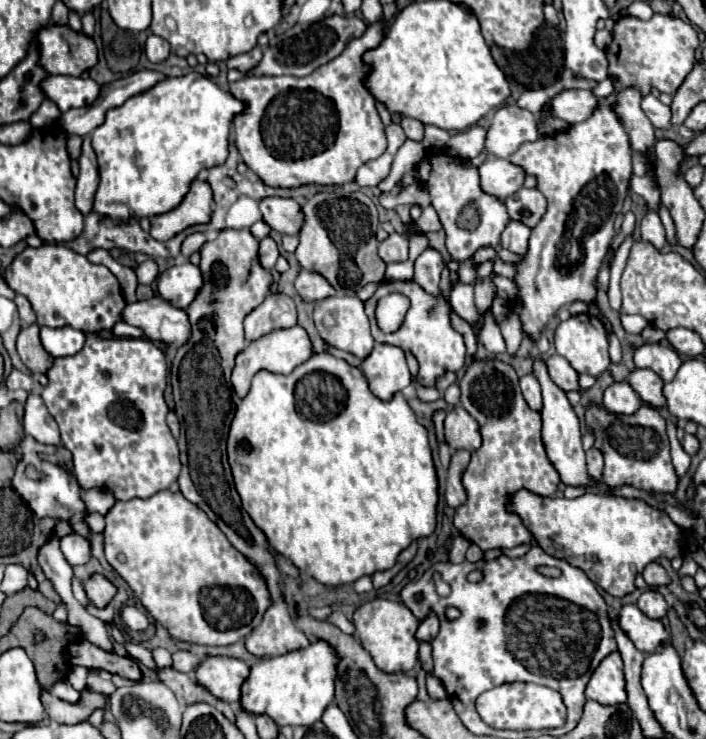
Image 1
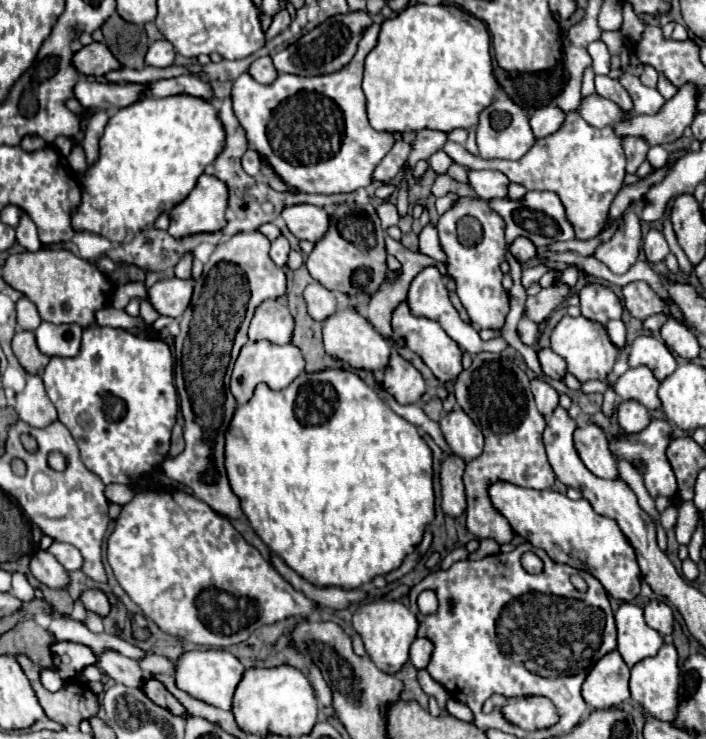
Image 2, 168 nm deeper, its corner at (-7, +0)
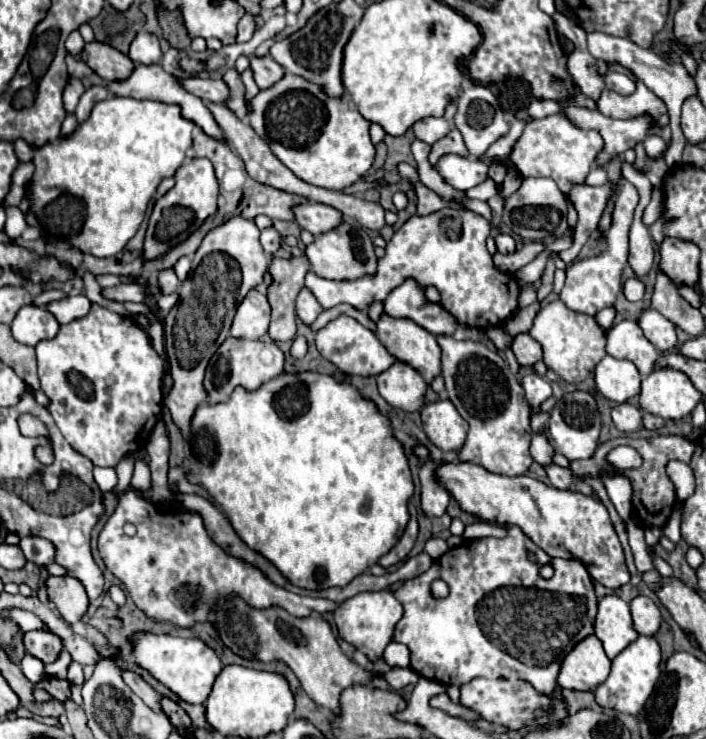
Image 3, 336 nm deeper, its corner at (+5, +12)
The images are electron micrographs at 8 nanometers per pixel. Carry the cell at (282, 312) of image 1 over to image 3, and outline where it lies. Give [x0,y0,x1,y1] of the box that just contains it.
[230,290,270,340]

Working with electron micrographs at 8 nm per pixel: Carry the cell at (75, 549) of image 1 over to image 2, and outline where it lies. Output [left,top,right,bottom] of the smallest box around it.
[48,542,84,572]

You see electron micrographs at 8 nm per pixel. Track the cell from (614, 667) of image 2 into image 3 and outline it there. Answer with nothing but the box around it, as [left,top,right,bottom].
[556,636,610,692]

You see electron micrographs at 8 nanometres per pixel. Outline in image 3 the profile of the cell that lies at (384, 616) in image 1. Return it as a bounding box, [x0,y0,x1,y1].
[334,590,402,662]

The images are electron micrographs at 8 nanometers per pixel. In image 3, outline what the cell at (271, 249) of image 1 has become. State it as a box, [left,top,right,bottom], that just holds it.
[260,228,280,256]

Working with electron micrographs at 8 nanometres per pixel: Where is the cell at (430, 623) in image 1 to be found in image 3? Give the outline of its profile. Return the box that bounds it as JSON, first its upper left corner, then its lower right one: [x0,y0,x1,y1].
[382,642,408,668]

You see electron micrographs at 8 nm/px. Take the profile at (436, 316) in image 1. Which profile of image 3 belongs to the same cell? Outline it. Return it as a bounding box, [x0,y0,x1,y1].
[376,314,440,384]

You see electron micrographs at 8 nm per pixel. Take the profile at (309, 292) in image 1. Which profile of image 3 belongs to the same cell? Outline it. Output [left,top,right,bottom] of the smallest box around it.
[296,288,322,326]

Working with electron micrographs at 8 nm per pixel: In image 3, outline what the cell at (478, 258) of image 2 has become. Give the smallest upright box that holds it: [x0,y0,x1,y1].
[306,208,520,328]

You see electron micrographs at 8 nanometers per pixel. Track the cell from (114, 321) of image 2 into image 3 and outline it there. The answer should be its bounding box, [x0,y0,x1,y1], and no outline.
[44,294,92,324]

